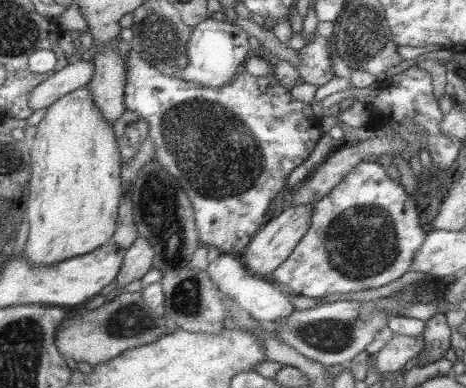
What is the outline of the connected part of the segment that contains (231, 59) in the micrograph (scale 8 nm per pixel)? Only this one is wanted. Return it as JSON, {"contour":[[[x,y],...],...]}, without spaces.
{"contour":[[[209,17],[192,27],[187,41],[189,64],[176,72],[176,77],[187,82],[194,82],[207,88],[221,88],[229,84],[237,74],[237,68],[244,64],[252,52],[247,41],[248,34],[237,23],[217,20]]]}

